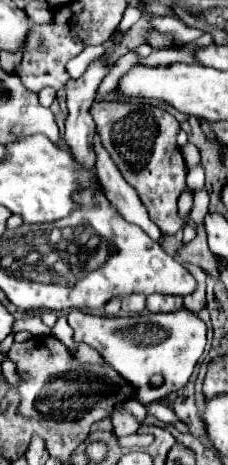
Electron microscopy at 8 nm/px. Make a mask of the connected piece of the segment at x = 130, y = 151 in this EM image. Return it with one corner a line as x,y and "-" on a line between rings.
94,102
92,116
100,130
104,148
110,152
118,170
132,184
148,208
150,218
162,234
176,234
184,222
178,216
178,196
186,186
186,164
176,144
180,124
170,112
146,112
148,108
134,102

